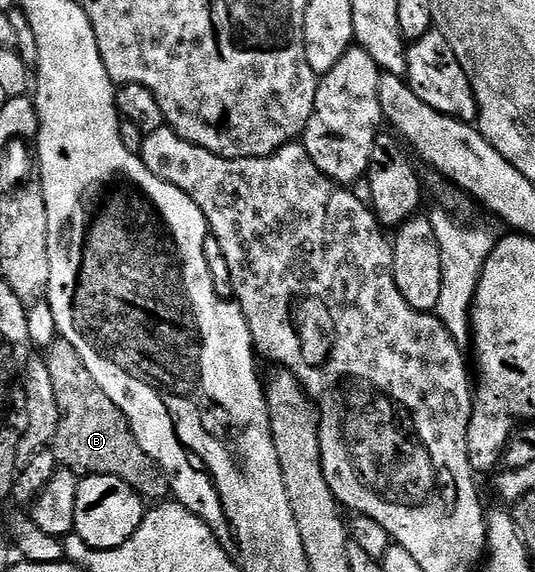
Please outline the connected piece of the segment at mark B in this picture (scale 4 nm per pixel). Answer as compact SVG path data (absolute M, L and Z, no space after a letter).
M57 337L55 343L47 349L46 362L60 410L59 424L50 445L57 465L81 478L119 478L149 501L163 501L170 492L168 479L150 456L138 446L128 420L94 382L94 378L90 377L90 372L86 370L74 346L66 342L64 337Z

